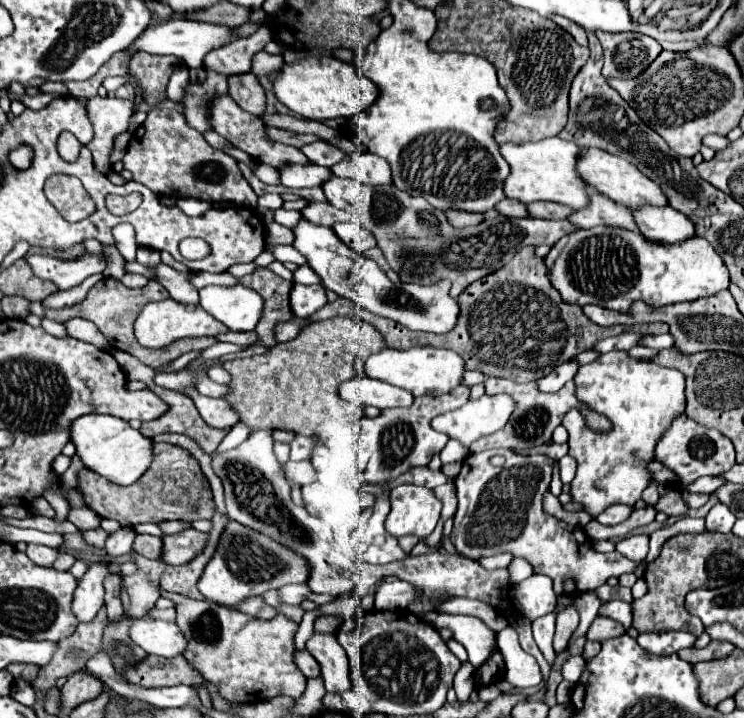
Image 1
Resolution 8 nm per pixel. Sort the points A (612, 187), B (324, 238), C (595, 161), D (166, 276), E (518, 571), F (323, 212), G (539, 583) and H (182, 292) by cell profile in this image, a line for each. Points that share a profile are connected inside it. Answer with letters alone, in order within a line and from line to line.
A C
B
D H
E
F
G

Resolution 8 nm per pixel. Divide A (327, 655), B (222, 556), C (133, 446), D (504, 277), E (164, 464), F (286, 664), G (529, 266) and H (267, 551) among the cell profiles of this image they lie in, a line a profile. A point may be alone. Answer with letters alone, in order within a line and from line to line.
A
B H
C
D G
E
F

